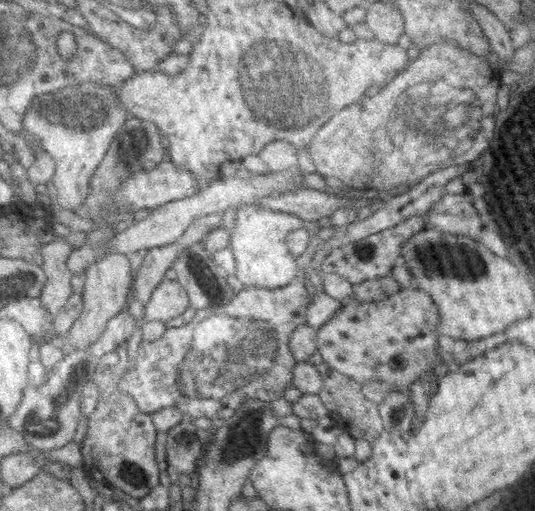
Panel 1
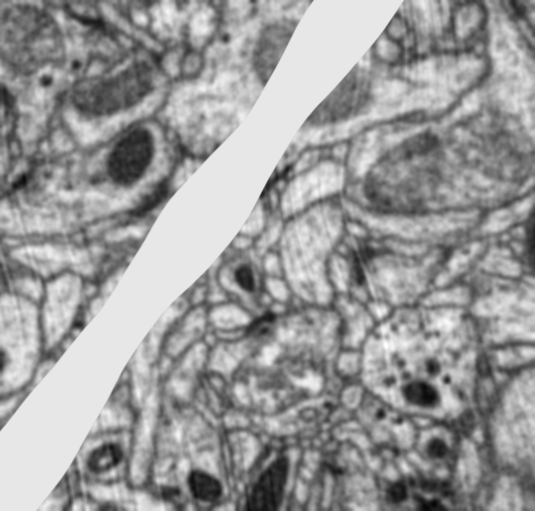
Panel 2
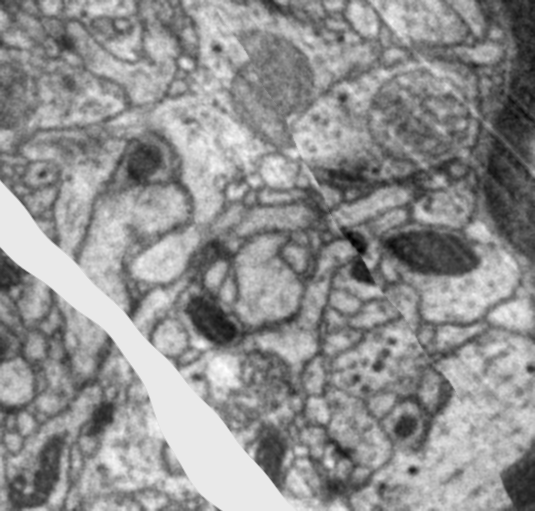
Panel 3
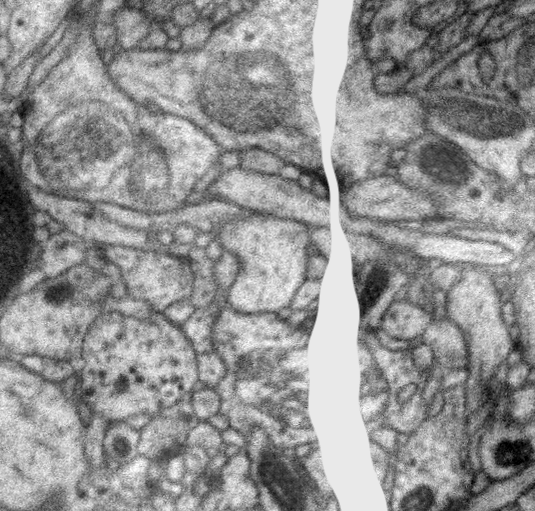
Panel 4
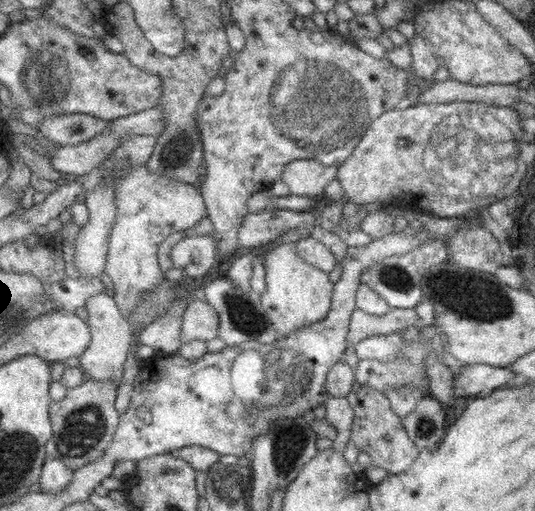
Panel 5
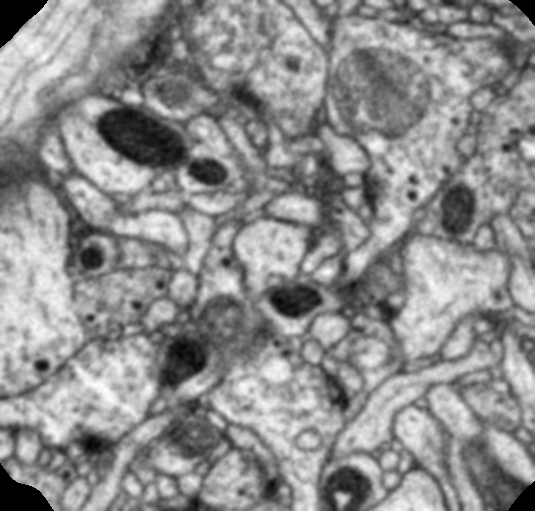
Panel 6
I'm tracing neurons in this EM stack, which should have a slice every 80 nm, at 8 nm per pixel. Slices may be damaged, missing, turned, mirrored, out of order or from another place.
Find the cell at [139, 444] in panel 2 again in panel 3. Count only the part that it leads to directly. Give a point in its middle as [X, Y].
[120, 218]

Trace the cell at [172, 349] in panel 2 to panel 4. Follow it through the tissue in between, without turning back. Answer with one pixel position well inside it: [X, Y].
[450, 352]

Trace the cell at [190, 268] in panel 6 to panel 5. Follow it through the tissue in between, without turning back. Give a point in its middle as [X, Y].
[361, 326]

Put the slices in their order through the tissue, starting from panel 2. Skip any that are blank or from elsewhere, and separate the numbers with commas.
2, 4, 1, 3, 5, 6

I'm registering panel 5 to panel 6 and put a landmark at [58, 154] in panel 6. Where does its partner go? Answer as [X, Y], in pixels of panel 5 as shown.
[519, 365]

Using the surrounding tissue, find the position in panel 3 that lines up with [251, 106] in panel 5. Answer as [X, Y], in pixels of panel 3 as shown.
[218, 103]

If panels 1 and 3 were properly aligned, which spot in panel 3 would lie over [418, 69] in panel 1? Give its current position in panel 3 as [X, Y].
[399, 60]

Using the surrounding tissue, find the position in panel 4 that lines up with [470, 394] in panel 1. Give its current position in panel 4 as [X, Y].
[46, 417]

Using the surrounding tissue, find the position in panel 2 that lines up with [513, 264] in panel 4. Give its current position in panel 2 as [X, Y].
[86, 248]

